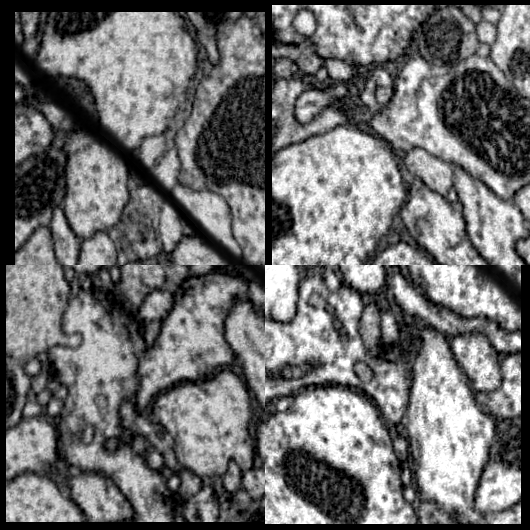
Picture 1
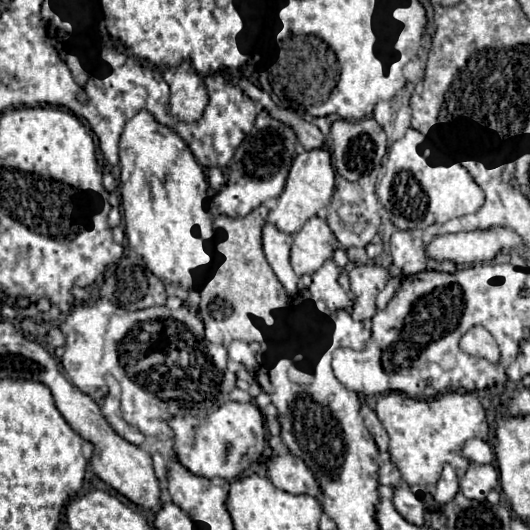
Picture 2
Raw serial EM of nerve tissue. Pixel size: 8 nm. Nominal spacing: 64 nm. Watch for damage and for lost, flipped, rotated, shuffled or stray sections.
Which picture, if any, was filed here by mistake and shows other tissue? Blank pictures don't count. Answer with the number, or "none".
none

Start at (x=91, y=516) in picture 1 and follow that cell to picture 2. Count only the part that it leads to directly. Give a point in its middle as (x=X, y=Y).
(x=287, y=472)

